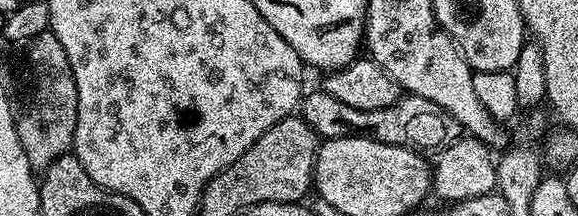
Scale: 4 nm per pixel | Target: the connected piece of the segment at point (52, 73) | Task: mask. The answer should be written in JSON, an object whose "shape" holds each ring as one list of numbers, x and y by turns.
{"shape":[[49,31,29,42,26,61,30,64,30,98,22,113,17,114,16,124,24,155,36,171,44,171,56,159,67,156,74,147,74,132,78,122,78,92,72,67,60,39]]}

